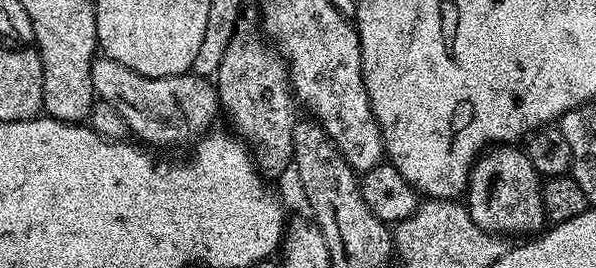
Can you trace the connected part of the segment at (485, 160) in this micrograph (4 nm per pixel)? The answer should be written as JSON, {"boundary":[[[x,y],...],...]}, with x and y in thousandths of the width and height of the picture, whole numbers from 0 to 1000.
{"boundary":[[[822,541],[795,601],[789,672],[782,679],[779,754],[792,825],[827,877],[896,884],[918,843],[919,806],[911,743],[911,657],[886,601],[869,541]]]}

